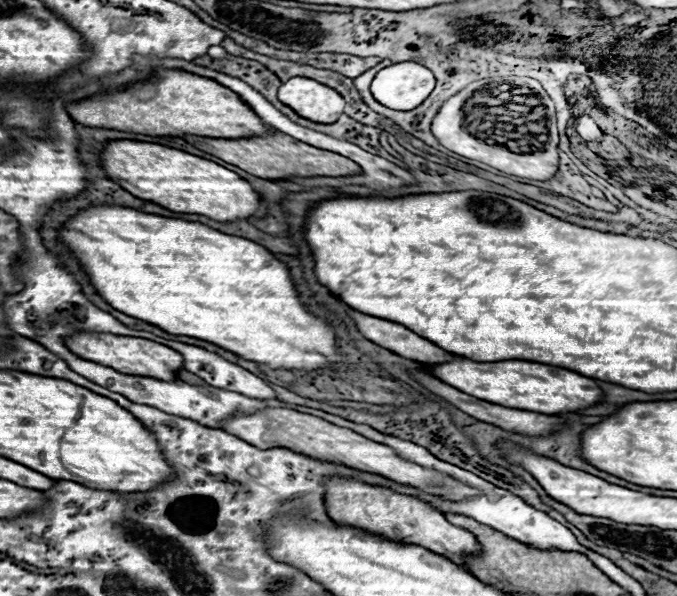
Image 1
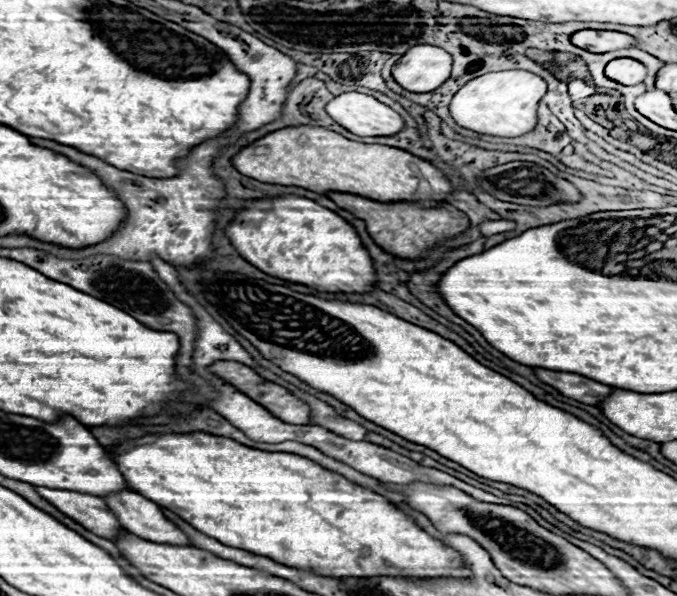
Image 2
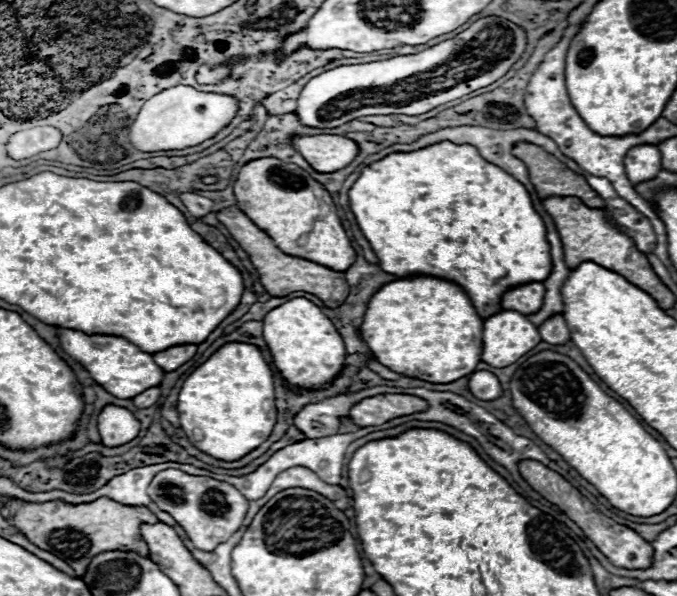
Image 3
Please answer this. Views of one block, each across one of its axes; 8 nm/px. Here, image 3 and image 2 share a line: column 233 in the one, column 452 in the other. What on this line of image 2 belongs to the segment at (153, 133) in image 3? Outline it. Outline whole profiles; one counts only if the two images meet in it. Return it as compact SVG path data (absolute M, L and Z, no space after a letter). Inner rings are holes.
M502 70L482 74L468 84L464 84L452 98L448 110L454 122L466 130L500 136L500 138L518 138L534 130L538 116L538 102L546 94L546 82L526 70Z

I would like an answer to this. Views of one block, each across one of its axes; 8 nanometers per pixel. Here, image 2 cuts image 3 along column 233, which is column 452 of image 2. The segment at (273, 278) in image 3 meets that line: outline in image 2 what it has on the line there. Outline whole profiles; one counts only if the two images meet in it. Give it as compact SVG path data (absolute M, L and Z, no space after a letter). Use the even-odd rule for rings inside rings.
M326 192L326 196L336 206L364 220L372 240L388 254L394 254L400 258L420 258L422 252L434 246L438 240L452 238L470 226L468 216L450 204L436 206L436 208L422 208L414 202L376 202L376 200L356 196L356 194L346 194L346 192Z

